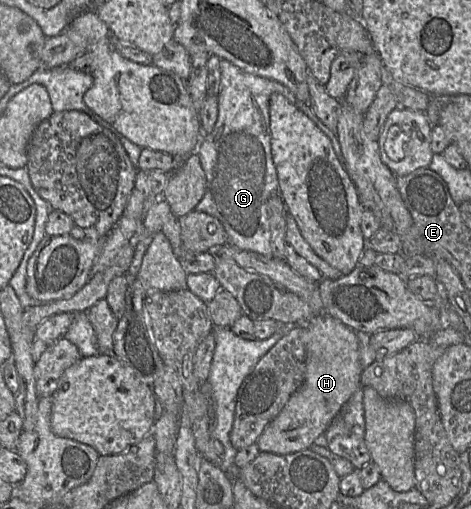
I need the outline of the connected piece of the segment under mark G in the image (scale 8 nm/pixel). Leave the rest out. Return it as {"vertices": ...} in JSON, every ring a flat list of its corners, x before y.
{"vertices":[[221,59,220,71,218,118,212,132,203,135,196,150,206,177,206,192,196,205,195,211,218,219,229,237,228,244,273,257,267,201,270,196,279,193,279,190,277,170,271,153,270,96,273,93,282,94,329,139,338,138,308,105,297,100,280,82,243,71,226,59]]}

